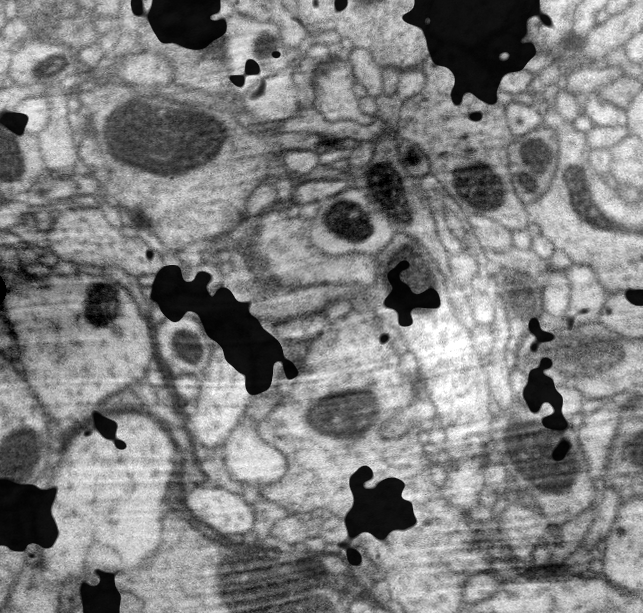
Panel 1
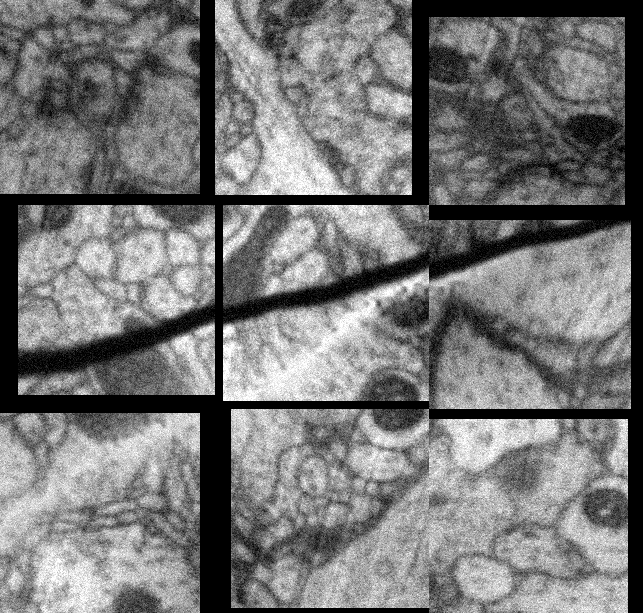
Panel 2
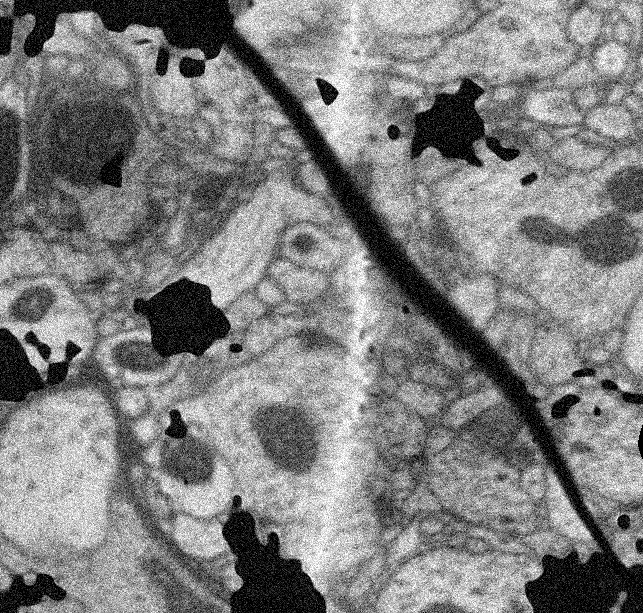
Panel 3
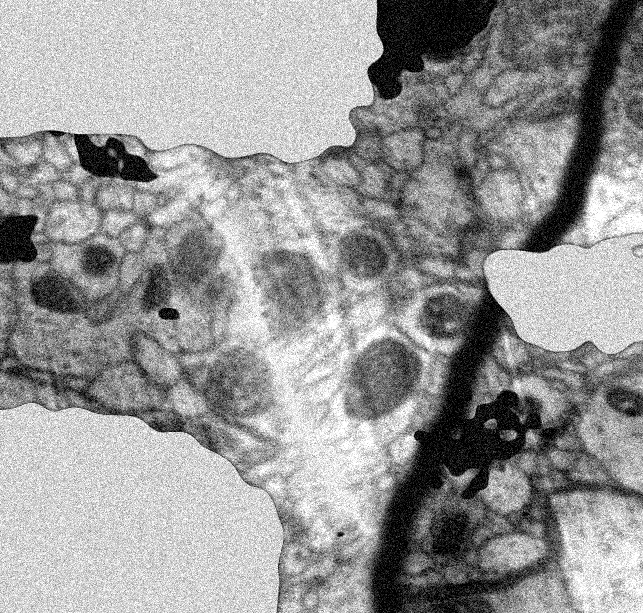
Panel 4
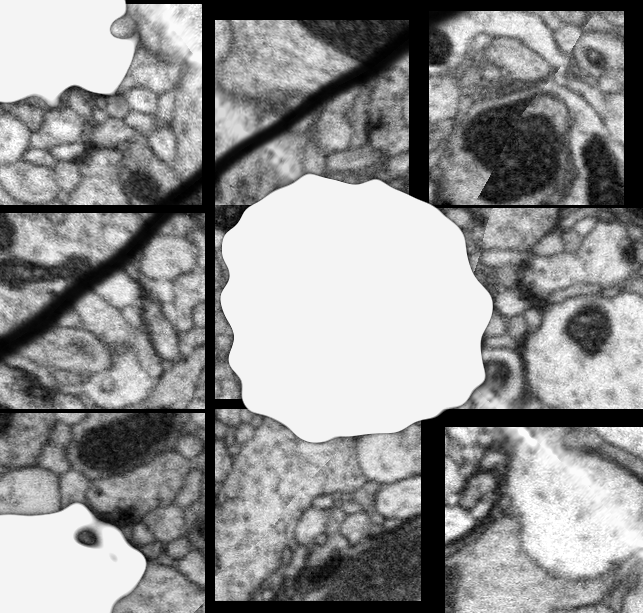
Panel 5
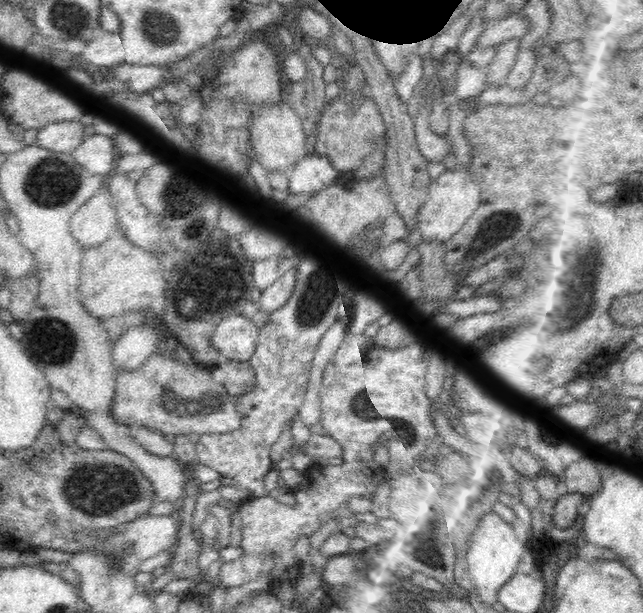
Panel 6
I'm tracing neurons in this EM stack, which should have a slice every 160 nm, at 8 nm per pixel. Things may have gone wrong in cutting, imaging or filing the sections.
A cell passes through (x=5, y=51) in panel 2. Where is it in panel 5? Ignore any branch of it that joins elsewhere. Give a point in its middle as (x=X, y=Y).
(x=60, y=126)

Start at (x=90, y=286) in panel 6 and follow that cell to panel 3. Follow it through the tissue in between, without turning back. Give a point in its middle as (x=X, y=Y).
(x=555, y=362)

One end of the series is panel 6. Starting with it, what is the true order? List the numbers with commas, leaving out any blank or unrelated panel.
6, 4, 1, 5, 3, 2

